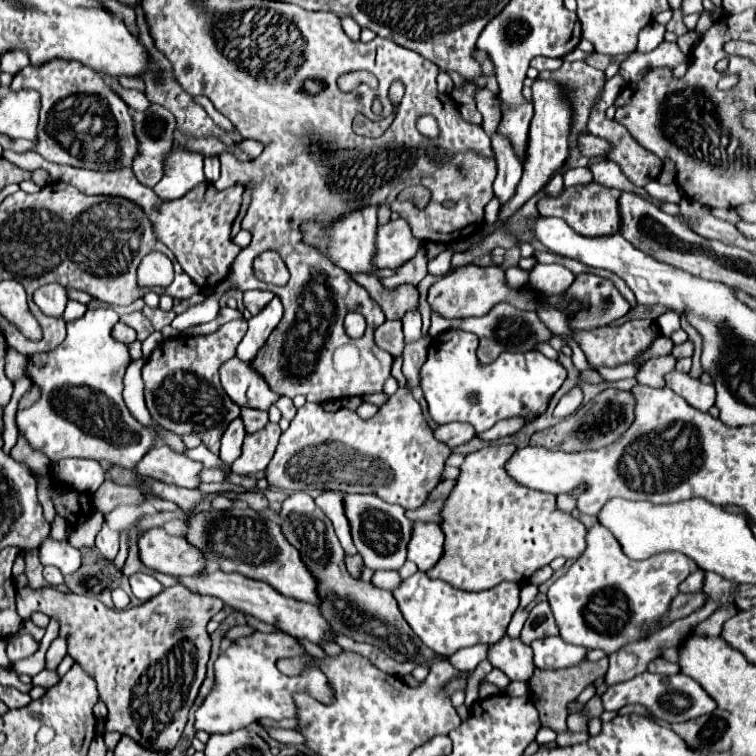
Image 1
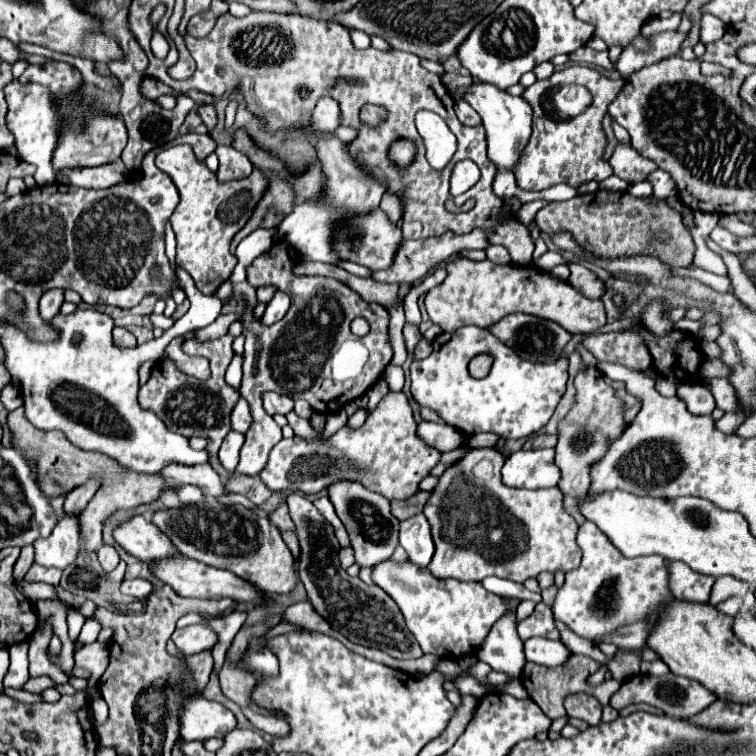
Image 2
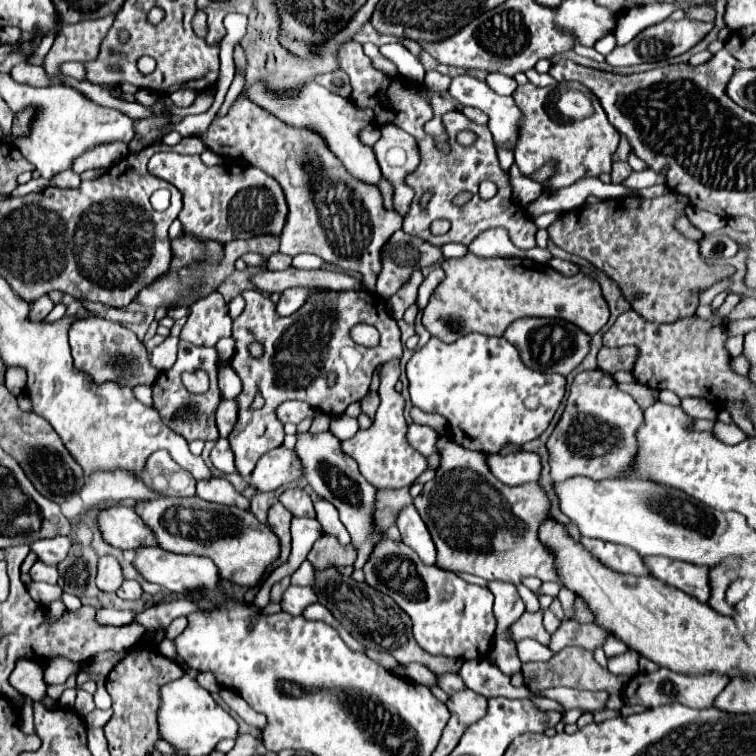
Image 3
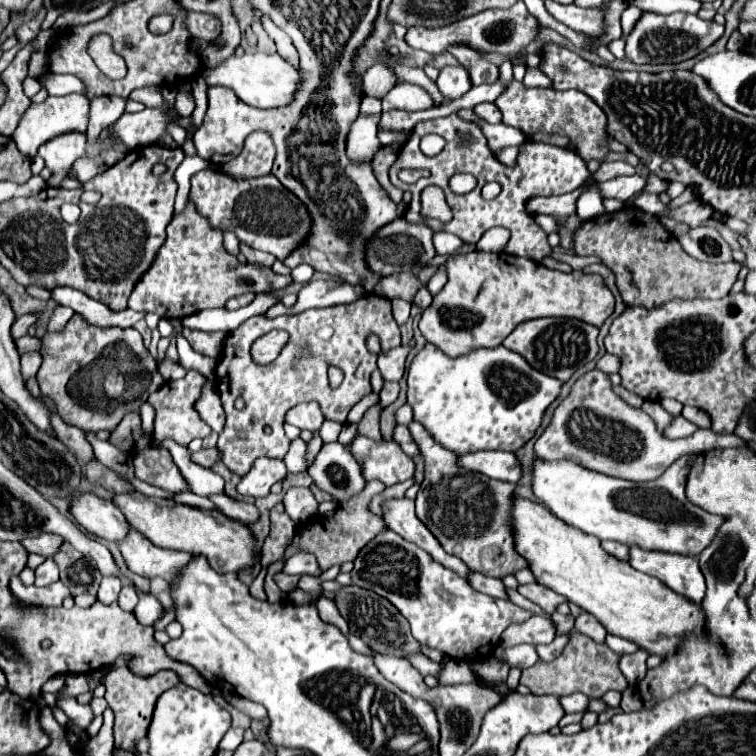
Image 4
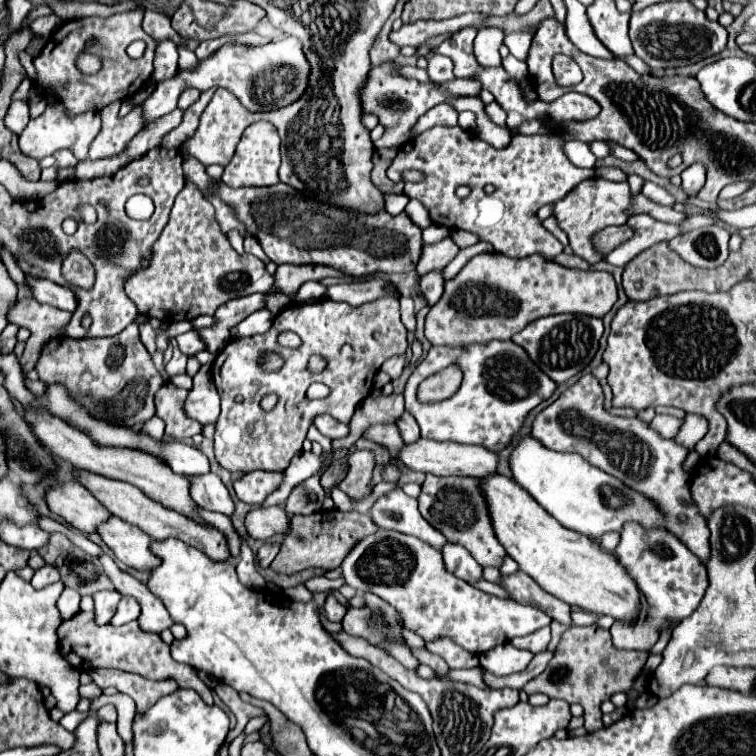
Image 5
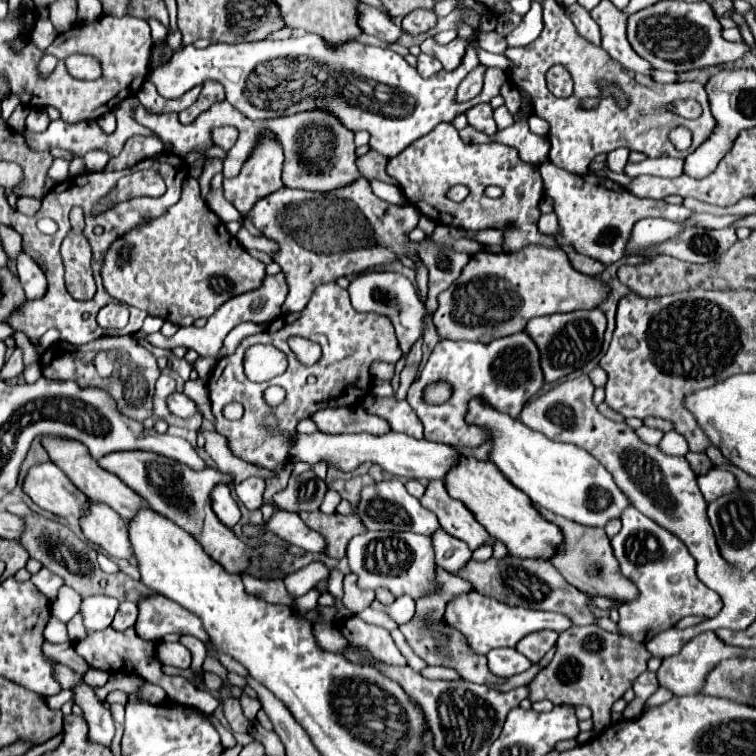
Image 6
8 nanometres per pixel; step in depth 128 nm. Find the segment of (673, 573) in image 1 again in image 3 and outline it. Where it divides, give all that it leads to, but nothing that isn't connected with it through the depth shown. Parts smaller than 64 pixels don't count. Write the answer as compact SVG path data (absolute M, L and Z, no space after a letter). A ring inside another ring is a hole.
M580 536L580 544L594 558L598 558L606 568L618 574L650 576L650 570L644 564L644 558L638 552L632 552L632 548L624 548L620 544L612 544L612 542L598 540L598 538L586 538L586 536ZM576 596L576 600L574 600L574 620L580 624L596 622L596 614L590 610L588 604L584 604L584 598L580 598L580 596Z

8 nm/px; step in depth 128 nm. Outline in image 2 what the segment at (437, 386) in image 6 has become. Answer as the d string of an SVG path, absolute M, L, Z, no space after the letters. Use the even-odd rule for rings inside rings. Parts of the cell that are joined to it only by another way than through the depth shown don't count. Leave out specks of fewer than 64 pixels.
M456 258L446 266L446 270L446 280L426 294L426 312L430 320L446 332L454 332L456 328L468 324L486 328L512 312L548 318L570 334L594 332L606 324L602 300L590 300L582 296L568 282L552 280L536 266L500 266L490 260L474 262L468 258Z

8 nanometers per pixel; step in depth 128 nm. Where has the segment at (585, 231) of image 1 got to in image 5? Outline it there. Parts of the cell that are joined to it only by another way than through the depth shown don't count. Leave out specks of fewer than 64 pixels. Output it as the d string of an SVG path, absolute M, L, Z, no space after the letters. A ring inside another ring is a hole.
M628 224L606 226L592 234L592 246L598 254L608 254L614 248L618 248L620 244L624 244L626 240L630 240L632 236L634 236L634 230L628 228ZM662 242L662 244L654 244L652 248L644 250L642 254L634 256L624 266L622 286L624 286L624 292L626 292L626 296L630 300L636 300L636 302L642 300L642 302L646 302L650 298L676 294L680 290L702 290L702 292L730 290L734 284L738 284L740 280L744 280L744 276L748 274L748 270L750 270L750 262L744 256L744 250L732 252L722 266L718 266L714 270L704 270L704 268L696 268L696 266L684 262L666 242Z

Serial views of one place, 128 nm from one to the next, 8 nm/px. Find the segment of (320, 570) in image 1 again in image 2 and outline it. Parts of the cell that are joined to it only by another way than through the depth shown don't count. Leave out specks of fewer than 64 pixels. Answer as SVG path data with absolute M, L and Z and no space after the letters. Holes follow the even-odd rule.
M292 492L286 498L290 506L290 518L296 526L296 536L300 542L300 562L298 576L306 586L308 598L314 610L340 634L344 634L354 644L378 648L392 658L420 658L422 650L414 636L406 630L402 612L396 602L378 586L366 586L362 580L354 580L340 568L340 544L334 536L334 528L324 520L316 506L300 492Z

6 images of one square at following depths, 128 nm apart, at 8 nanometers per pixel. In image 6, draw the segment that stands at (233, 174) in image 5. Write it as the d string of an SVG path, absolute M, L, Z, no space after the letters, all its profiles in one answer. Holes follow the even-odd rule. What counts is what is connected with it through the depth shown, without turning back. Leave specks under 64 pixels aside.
M264 132L258 136L260 144L252 150L248 162L244 162L240 174L236 178L224 178L224 198L236 206L236 210L246 216L246 212L254 206L254 202L262 196L268 196L270 192L278 190L282 186L282 178L280 178L280 172L282 172L282 160L284 160L284 154L282 154L282 146L280 142L274 138L274 132Z

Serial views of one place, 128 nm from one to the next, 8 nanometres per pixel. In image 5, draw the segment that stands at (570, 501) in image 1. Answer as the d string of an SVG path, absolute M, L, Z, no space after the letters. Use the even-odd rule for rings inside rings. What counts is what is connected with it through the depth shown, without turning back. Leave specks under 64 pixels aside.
M584 374L562 396L542 410L532 426L532 436L556 452L576 452L592 466L616 476L630 488L644 492L668 512L668 530L678 536L702 562L708 558L708 526L690 498L690 474L682 470L688 448L662 438L650 422L638 416L614 416L604 408L604 392L594 374Z

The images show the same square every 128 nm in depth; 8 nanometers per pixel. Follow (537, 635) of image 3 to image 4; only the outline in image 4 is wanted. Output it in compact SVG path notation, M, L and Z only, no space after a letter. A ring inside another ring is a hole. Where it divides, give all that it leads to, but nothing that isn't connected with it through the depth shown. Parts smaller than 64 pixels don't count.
M530 616L528 620L520 622L520 624L510 624L504 632L502 632L502 646L510 648L516 644L548 644L554 640L556 628L552 624L552 620L542 618L542 616Z

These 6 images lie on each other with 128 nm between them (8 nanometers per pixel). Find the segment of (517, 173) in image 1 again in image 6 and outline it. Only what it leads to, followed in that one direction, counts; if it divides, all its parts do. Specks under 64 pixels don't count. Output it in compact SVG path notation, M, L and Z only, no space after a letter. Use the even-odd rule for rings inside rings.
M428 54L418 56L418 74L422 78L430 78L432 74L436 74L440 70L442 70L442 64L434 56L428 56Z

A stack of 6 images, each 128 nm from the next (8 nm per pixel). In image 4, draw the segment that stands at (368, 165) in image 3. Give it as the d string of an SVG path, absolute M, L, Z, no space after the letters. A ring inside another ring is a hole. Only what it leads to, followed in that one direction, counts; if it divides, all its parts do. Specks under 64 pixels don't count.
M254 52L244 56L230 56L228 60L224 60L224 64L220 64L220 68L206 70L204 80L210 86L220 84L232 88L236 96L240 96L240 100L254 108L282 108L292 102L294 90L300 84L300 72L284 62L278 54ZM360 114L346 138L346 154L354 164L370 164L380 150L377 128L381 114Z

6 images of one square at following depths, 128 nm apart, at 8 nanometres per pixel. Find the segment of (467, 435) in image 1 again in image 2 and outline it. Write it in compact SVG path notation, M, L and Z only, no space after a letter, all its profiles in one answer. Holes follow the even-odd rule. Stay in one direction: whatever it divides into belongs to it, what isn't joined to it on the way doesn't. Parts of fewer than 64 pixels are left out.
M420 422L418 432L426 444L434 446L440 452L448 452L448 450L454 450L460 444L464 444L464 434L458 428L452 428L448 424Z

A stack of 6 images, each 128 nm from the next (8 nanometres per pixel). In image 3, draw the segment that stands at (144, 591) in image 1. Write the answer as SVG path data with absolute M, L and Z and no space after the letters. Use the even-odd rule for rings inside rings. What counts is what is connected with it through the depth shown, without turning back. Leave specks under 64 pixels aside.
M124 580L116 594L126 600L138 600L142 596L142 586L136 580Z

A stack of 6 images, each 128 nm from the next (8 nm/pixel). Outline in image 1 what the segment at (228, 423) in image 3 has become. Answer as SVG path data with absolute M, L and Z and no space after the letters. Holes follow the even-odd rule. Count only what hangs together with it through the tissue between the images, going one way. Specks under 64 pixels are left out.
M242 408L240 412L242 420L244 420L244 428L248 434L262 430L268 424L268 412L264 410L254 410L254 408Z

